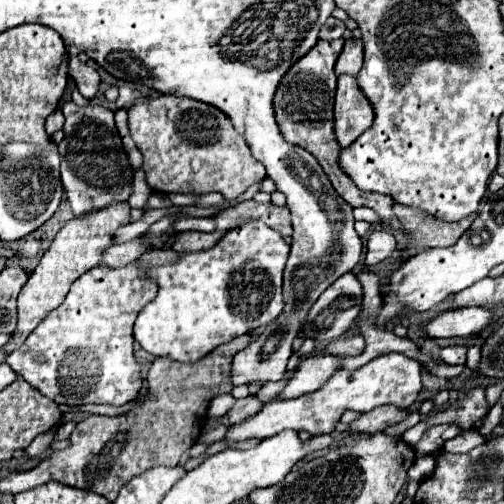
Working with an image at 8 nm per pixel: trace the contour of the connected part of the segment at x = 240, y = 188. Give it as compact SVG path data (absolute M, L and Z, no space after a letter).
M176 96L144 100L128 108L128 128L142 154L142 172L152 190L178 194L220 192L224 198L238 198L254 182L266 178L266 168L252 158L232 120L206 102Z

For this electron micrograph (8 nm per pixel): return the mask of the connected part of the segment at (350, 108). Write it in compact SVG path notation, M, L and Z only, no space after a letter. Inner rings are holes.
M338 76L336 104L334 104L336 138L342 148L350 146L360 134L364 134L374 124L374 110L370 100L366 100L356 76Z

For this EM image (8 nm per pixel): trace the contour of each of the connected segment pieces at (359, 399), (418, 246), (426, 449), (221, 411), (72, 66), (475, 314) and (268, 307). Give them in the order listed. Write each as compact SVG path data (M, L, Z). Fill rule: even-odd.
M400 352L382 354L368 364L356 368L356 370L338 370L330 380L318 388L318 392L310 392L306 396L298 396L294 400L270 400L266 402L260 412L256 412L252 418L244 420L242 424L230 426L228 434L224 436L224 442L234 444L250 438L270 438L286 428L292 430L306 430L312 436L316 434L330 434L334 430L334 422L340 420L344 410L356 410L356 412L370 412L378 406L398 406L398 408L410 408L422 388L420 380L420 368L422 364L416 358L408 358Z
M394 204L394 214L398 216L398 220L404 224L406 232L412 238L410 240L412 244L408 244L406 254L404 254L404 258L408 258L426 248L456 244L458 238L470 228L470 224L478 218L480 212L474 212L458 222L446 222L446 220L434 220L434 216L418 208Z
M444 424L444 426L434 426L434 428L430 428L430 430L426 432L426 436L422 436L422 440L416 444L416 450L418 450L422 456L432 454L432 450L440 450L446 440L450 440L450 438L454 438L454 436L458 436L458 434L460 434L460 430L458 430L456 426L448 426L448 424Z
M220 394L216 396L210 406L208 406L208 416L214 416L214 418L220 418L224 416L232 406L236 404L236 398L232 394Z
M70 58L68 70L70 70L70 76L76 80L80 94L84 98L94 98L98 92L98 84L100 84L98 72L94 68L90 68L88 64L82 64L78 58Z
M458 308L434 316L424 330L430 338L468 338L476 336L494 320L494 312L486 308Z
M246 220L224 232L224 236L210 250L182 252L176 262L150 268L148 276L158 284L158 296L138 314L134 324L134 340L154 356L166 356L176 362L192 364L220 344L270 324L284 308L282 270L288 260L288 252L288 242L276 230L262 224L262 220Z

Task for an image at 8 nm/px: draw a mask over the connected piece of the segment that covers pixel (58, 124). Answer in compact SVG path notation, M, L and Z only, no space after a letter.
M57 109L57 111L52 112L48 118L46 118L46 132L52 136L56 130L61 130L64 124L65 118L62 112Z

